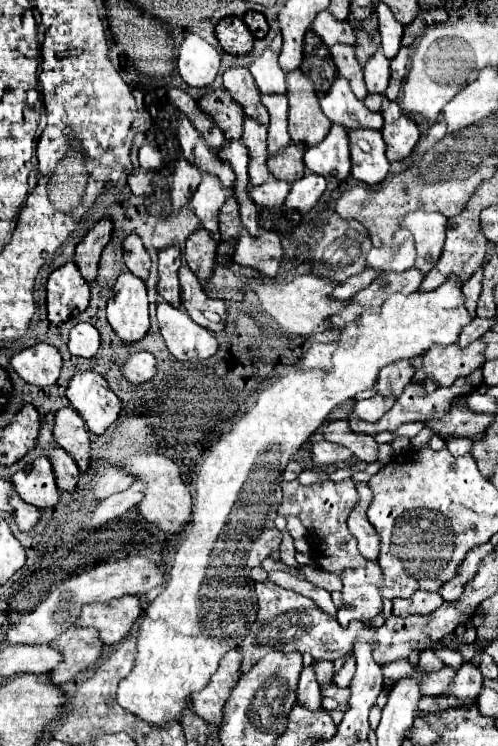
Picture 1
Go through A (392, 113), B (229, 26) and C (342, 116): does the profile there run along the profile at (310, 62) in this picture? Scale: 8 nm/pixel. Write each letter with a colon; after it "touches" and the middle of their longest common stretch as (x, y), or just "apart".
A: apart
B: apart
C: touches (330, 87)

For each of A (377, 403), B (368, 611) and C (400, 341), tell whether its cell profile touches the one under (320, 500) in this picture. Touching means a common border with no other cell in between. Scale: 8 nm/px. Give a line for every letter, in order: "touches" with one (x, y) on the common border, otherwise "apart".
A: apart
B: touches (353, 568)
C: touches (282, 497)

